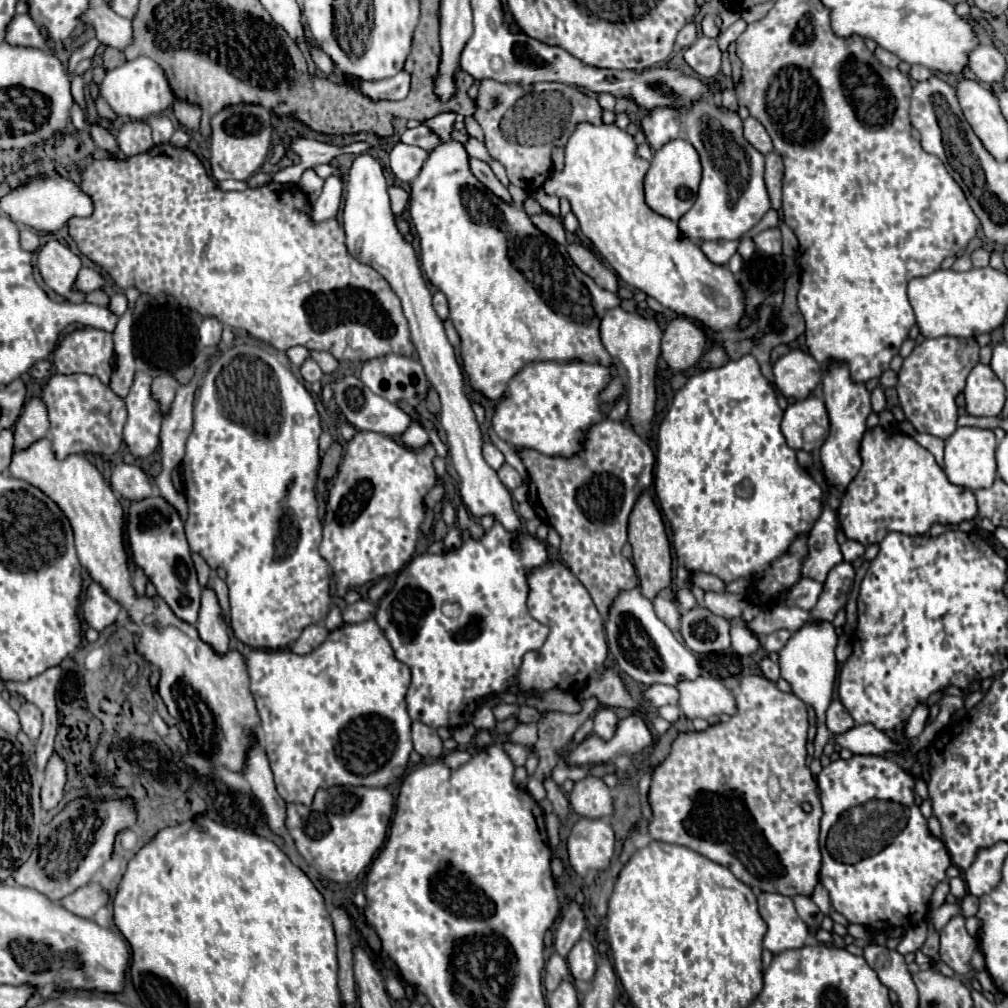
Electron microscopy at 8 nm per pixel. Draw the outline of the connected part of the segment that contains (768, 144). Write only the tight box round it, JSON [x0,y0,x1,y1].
[744,116,772,154]

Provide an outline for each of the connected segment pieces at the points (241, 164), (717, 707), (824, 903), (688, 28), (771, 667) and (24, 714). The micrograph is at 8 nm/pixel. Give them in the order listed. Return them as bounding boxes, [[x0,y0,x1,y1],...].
[[210,104,272,180],[678,676,734,718],[812,882,832,916],[676,22,698,48],[760,660,780,682],[18,702,42,740]]

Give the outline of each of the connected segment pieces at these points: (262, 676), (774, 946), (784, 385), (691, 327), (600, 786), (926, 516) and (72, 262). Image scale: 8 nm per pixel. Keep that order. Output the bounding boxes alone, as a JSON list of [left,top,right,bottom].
[[246,620,412,806],[758,892,810,954],[774,350,822,400],[662,316,706,370],[570,776,614,818],[840,426,978,546],[38,240,86,304]]

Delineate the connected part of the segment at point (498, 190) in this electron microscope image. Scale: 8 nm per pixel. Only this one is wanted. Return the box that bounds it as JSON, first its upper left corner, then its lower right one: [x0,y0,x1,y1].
[468,158,510,202]

